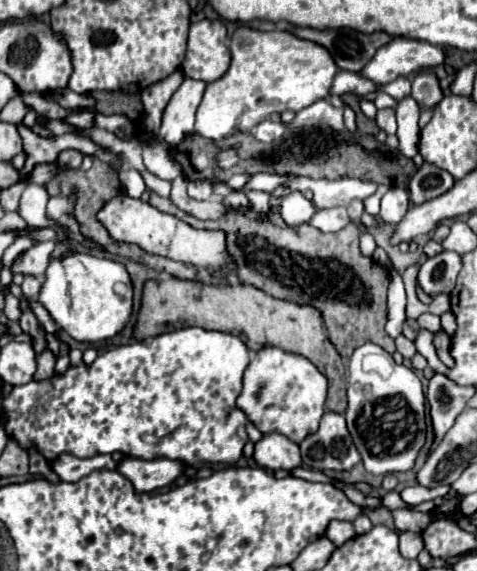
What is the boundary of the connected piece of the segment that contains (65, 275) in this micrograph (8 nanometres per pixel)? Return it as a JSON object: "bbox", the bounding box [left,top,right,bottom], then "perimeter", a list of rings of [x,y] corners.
{"bbox":[37,253,133,343],"perimeter":[[[69,253],[61,259],[53,259],[37,299],[73,339],[97,343],[115,337],[129,323],[133,313],[133,281],[127,269],[117,261],[89,253]]]}

